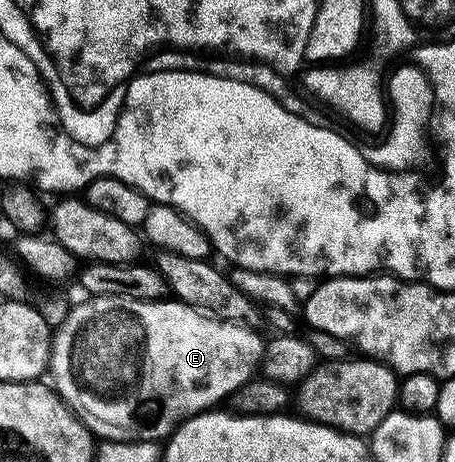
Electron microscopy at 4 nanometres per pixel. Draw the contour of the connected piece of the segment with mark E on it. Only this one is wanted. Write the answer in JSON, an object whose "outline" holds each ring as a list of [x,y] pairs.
{"outline":[[[89,297],[88,302],[76,306],[64,318],[64,323],[55,327],[52,336],[52,360],[50,378],[57,394],[63,398],[72,413],[87,426],[88,431],[97,439],[110,442],[154,442],[167,439],[186,419],[195,414],[203,414],[221,405],[220,401],[231,399],[232,393],[257,377],[266,355],[265,339],[260,339],[255,329],[240,325],[239,322],[225,322],[207,312],[201,312],[194,306],[188,306],[179,300],[161,300],[143,302],[137,298]]]}

